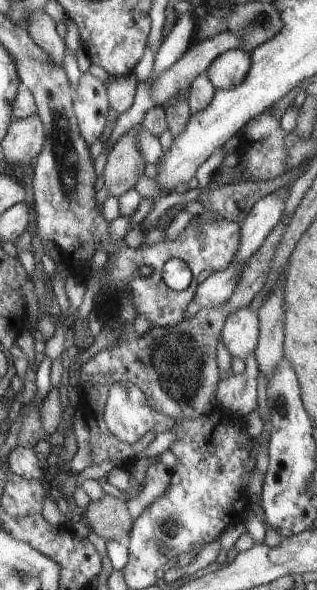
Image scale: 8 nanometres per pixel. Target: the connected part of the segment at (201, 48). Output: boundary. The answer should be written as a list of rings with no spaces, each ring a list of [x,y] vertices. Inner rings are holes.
[[[226,30],[214,37],[192,43],[186,53],[163,71],[151,85],[151,92],[157,105],[173,97],[176,92],[188,89],[210,64],[225,51],[241,47],[242,38]]]

